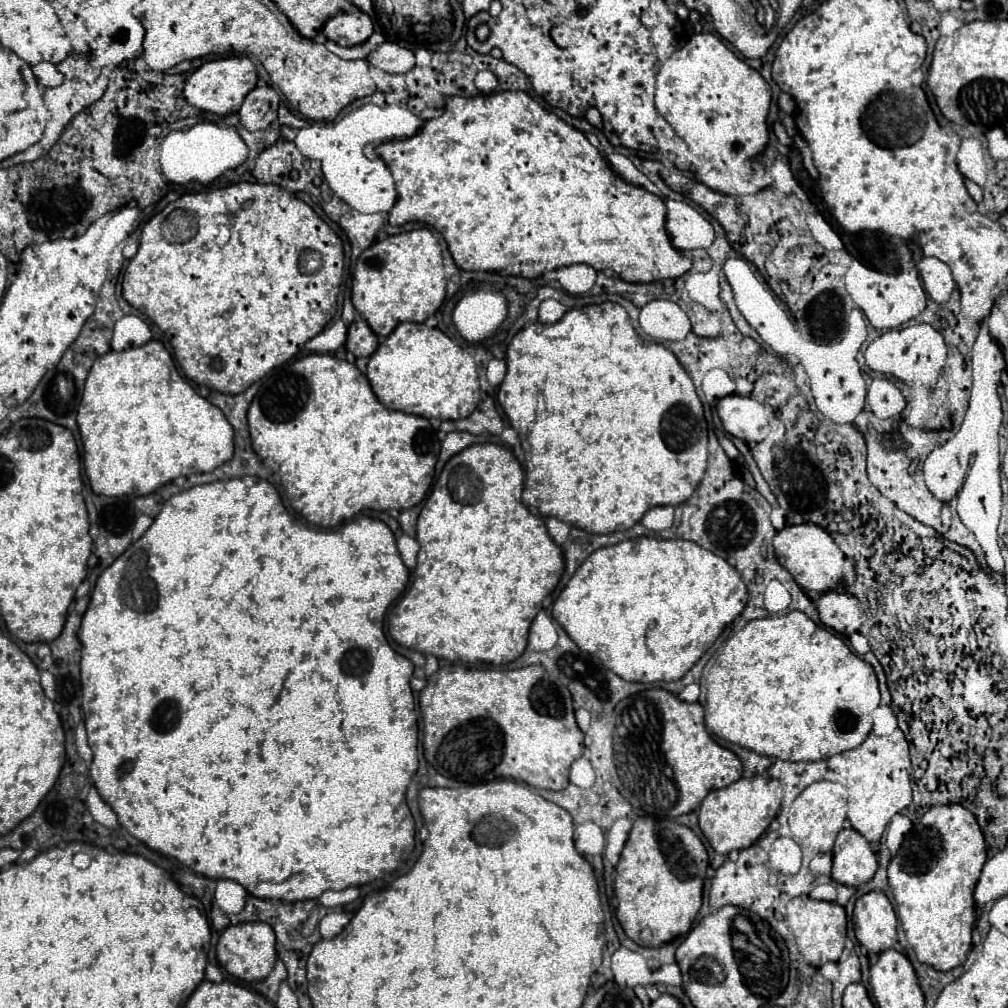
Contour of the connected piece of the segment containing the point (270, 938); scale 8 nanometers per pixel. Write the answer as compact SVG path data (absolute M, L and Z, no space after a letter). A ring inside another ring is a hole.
M245 922L245 924L229 926L217 942L217 958L221 960L223 968L231 976L243 982L265 980L277 962L277 946L275 946L273 928L265 922Z

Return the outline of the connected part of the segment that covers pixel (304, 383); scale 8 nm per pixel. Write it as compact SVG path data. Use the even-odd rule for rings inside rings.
M312 353L293 364L283 364L279 368L275 368L273 372L269 372L263 380L261 386L255 394L255 398L251 400L249 412L247 412L247 420L249 420L249 434L251 434L251 442L253 442L253 450L255 454L275 472L281 474L281 482L285 480L285 490L287 490L287 498L293 504L293 508L297 508L299 512L303 512L305 516L309 516L313 520L314 525L322 527L337 527L345 520L348 520L357 514L363 508L381 508L381 510L407 510L411 506L417 506L429 493L434 479L435 462L439 456L439 448L441 442L437 438L435 428L431 426L431 422L423 416L415 416L415 414L407 414L401 410L393 410L387 408L385 404L379 402L379 398L375 396L367 376L357 368L354 363L347 362L345 359L337 358L333 354Z

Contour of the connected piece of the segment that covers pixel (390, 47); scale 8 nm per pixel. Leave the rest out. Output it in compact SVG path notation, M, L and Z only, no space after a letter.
M383 42L371 50L365 58L369 64L383 72L407 72L415 66L415 56L411 50L401 48L395 42Z

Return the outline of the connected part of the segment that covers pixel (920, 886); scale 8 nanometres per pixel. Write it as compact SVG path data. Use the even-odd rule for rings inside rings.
M961 804L931 806L909 830L897 854L891 856L887 876L897 904L897 916L911 948L923 964L947 972L967 960L977 922L973 888L985 860L985 836L973 812ZM929 856L933 858L929 860Z

